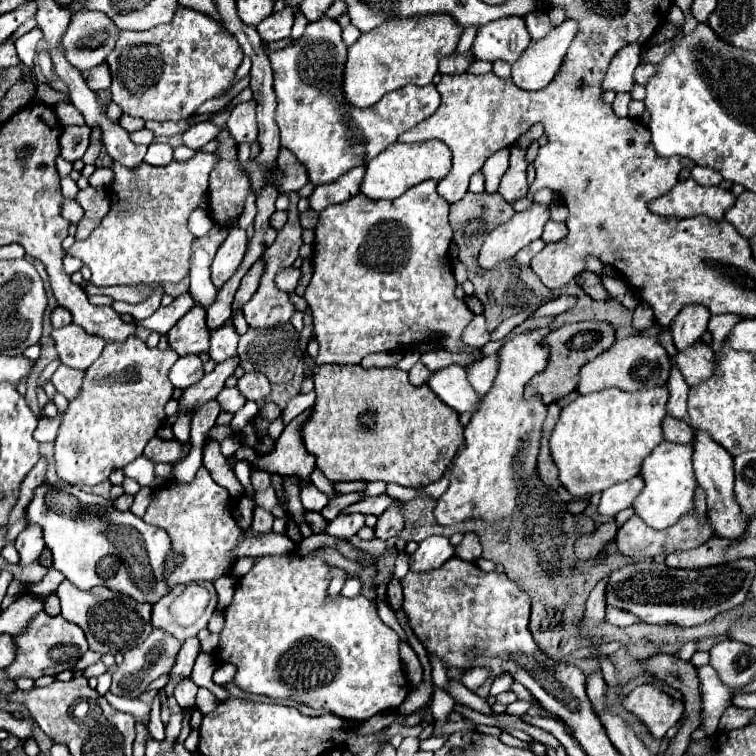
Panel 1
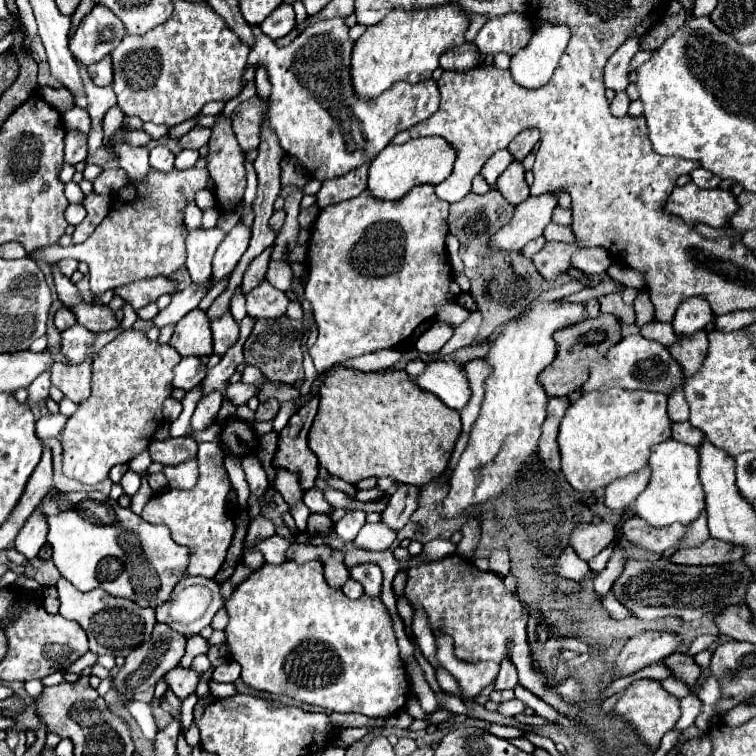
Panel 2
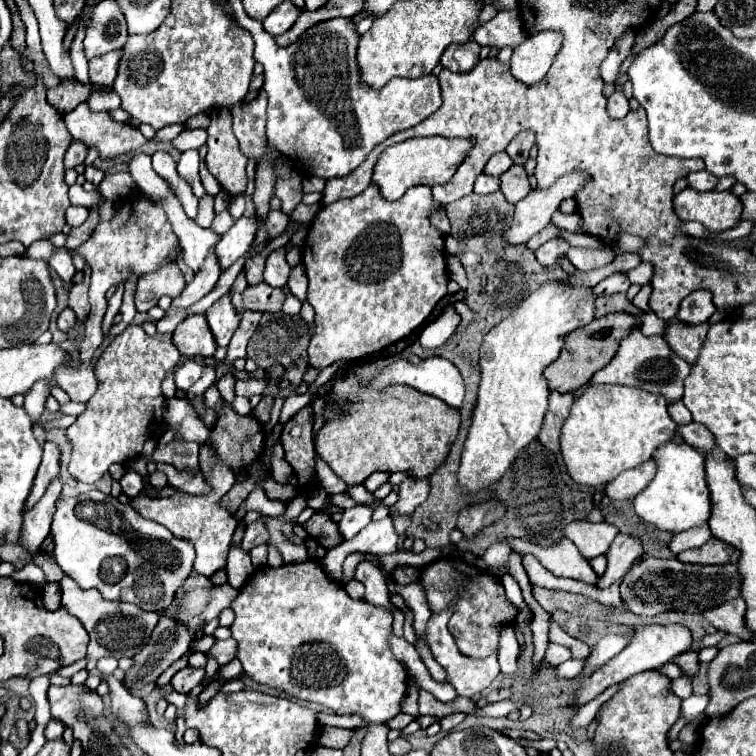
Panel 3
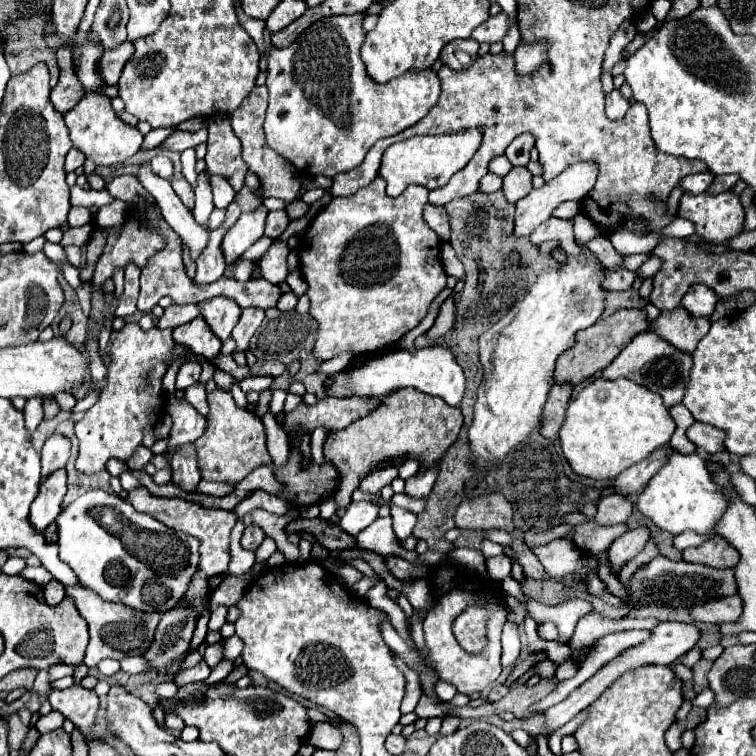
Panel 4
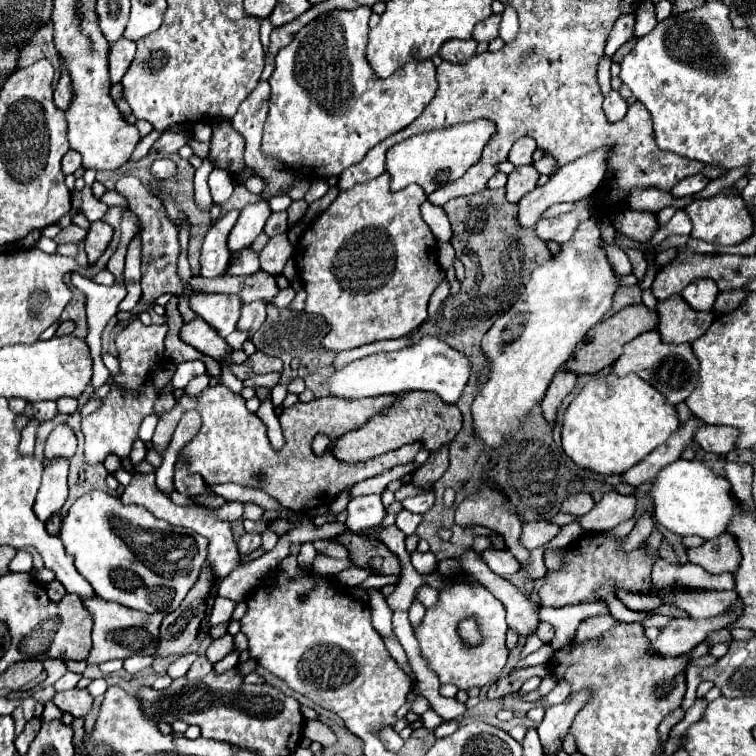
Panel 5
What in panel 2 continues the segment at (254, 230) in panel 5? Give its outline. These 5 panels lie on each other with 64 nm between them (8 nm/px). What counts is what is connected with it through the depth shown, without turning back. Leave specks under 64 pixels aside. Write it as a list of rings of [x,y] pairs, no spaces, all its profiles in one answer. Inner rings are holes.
[[[242,220],[226,234],[226,238],[216,248],[216,254],[214,254],[214,260],[212,260],[214,280],[220,280],[220,278],[224,278],[226,274],[230,274],[234,270],[240,256],[248,248],[250,236],[252,236],[250,226],[246,226]]]

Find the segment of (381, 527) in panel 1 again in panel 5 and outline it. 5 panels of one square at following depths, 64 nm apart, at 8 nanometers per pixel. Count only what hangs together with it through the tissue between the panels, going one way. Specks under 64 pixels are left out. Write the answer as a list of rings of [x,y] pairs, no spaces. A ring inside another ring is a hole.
[[[448,444],[438,448],[436,452],[430,452],[430,458],[426,460],[426,464],[414,472],[412,484],[418,484],[418,486],[434,484],[446,472],[446,468],[448,468]]]

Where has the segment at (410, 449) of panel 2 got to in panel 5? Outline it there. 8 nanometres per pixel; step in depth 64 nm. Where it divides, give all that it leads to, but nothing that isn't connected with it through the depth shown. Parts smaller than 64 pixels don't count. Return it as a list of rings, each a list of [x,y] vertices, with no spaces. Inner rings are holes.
[[[406,392],[396,400],[396,404],[392,408],[374,416],[366,426],[344,434],[334,444],[332,450],[334,450],[334,456],[338,456],[346,462],[360,462],[360,460],[368,460],[372,456],[380,456],[382,452],[396,450],[402,444],[422,440],[424,448],[434,452],[442,444],[448,444],[458,434],[460,428],[462,428],[462,414],[456,406],[444,404],[438,396],[432,396],[426,392]],[[346,488],[346,490],[342,491],[334,502],[330,505],[330,510],[334,515],[339,514],[343,510],[346,509],[349,501],[350,501],[350,488]]]

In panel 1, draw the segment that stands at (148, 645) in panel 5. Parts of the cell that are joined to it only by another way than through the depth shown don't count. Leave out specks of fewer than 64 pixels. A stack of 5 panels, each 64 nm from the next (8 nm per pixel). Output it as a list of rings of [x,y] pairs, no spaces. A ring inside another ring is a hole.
[[[64,580],[58,590],[56,590],[58,598],[60,598],[60,606],[62,606],[62,616],[68,622],[78,624],[90,644],[90,650],[100,652],[100,654],[124,654],[128,650],[128,644],[136,644],[140,640],[144,640],[150,632],[152,632],[152,606],[150,604],[136,604],[136,600],[112,592],[104,586],[96,586],[92,590],[78,590],[74,584],[70,584],[68,580]]]

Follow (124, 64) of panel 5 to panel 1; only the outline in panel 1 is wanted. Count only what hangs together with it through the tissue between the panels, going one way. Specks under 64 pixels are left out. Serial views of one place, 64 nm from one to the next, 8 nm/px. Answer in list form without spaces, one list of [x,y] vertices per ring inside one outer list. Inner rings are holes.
[[[106,62],[98,64],[96,68],[90,68],[88,76],[86,76],[86,72],[82,72],[82,76],[84,76],[84,80],[88,82],[88,86],[92,90],[106,90],[106,88],[110,88],[110,82],[112,82],[110,68],[108,68]]]

